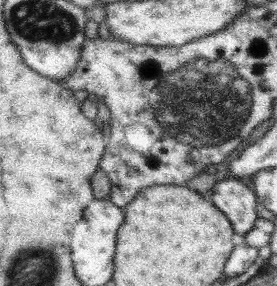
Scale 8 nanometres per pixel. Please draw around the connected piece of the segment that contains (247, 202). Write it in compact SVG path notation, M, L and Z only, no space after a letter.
M225 178L217 181L212 190L209 200L215 205L215 208L218 208L230 220L234 232L245 236L245 233L253 228L255 221L259 218L255 211L258 204L255 192L235 178Z

